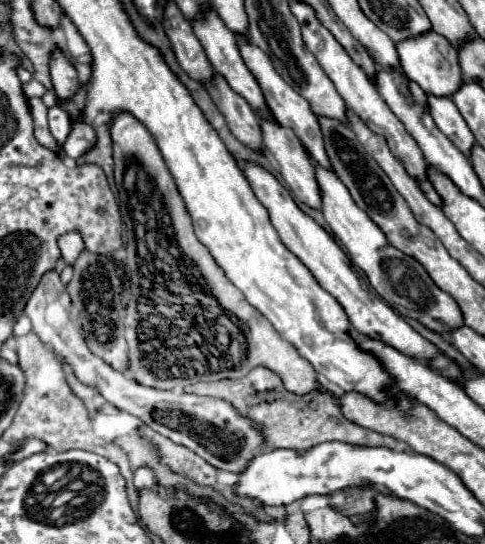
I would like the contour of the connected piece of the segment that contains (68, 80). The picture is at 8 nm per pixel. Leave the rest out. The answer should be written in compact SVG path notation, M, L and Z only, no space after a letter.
M54 52L54 66L50 66L50 74L58 98L70 98L80 88L76 68L68 62L68 58L62 52Z

